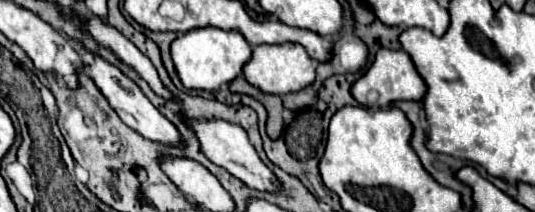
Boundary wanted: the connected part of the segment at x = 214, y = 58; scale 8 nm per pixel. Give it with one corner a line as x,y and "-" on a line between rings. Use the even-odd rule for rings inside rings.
215,27
193,29
179,35
171,45
171,57
181,83
187,89
219,91
223,83
231,83
243,73
243,65
251,59
251,45
239,31
223,31

